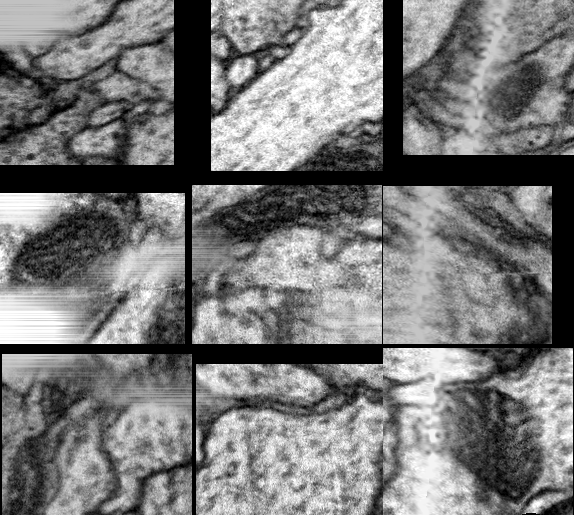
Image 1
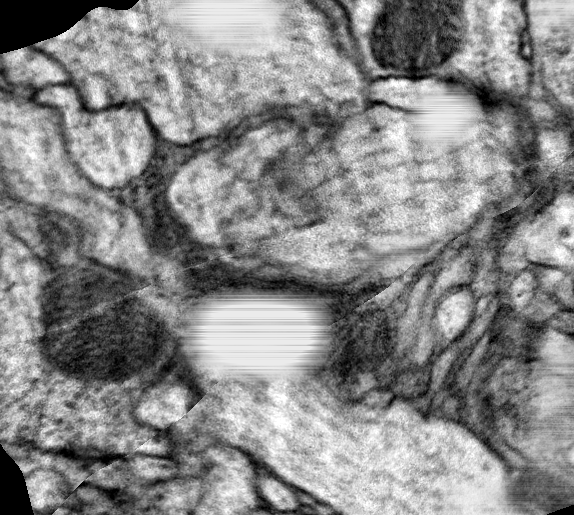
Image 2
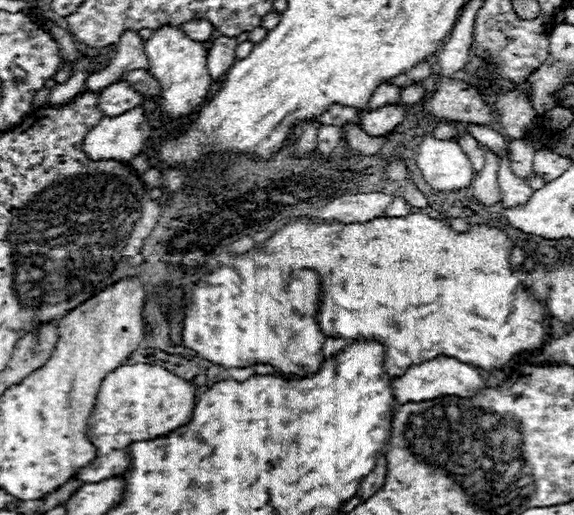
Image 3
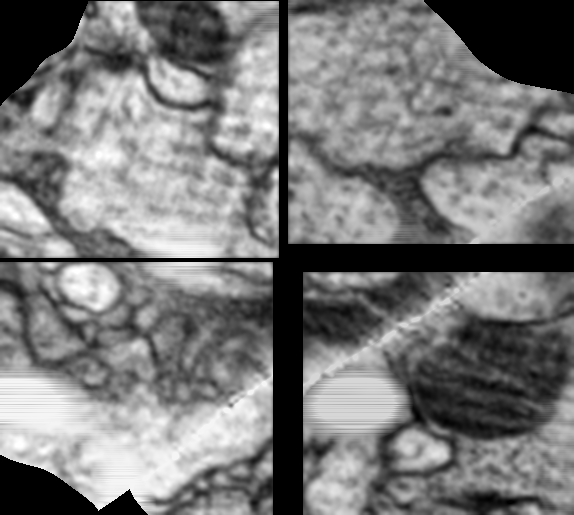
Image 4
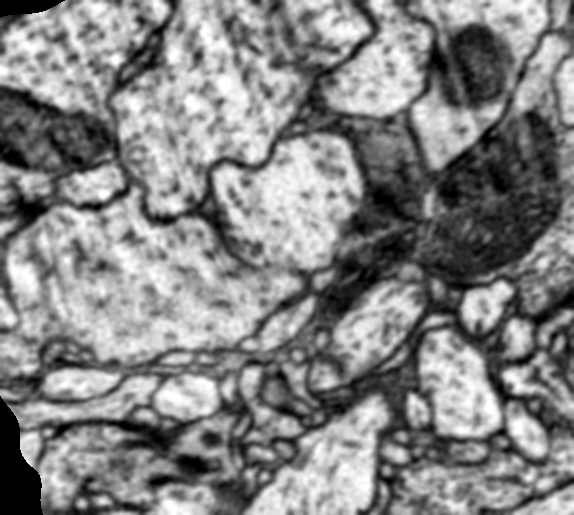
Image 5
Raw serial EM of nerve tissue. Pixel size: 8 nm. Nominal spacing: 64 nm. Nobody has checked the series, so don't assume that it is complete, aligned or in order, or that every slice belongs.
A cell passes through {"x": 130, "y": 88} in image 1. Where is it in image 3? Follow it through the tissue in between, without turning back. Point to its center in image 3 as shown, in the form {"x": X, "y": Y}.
{"x": 131, "y": 55}

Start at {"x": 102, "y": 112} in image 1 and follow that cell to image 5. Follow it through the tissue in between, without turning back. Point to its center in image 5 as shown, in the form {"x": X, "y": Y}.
{"x": 515, "y": 337}

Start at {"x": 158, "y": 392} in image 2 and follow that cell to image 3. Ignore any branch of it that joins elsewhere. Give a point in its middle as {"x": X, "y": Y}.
{"x": 120, "y": 139}

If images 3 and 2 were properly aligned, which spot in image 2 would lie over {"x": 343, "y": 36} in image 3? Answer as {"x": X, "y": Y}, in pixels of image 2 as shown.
{"x": 396, "y": 484}

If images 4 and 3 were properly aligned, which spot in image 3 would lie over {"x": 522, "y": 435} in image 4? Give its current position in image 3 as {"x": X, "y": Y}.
{"x": 25, "y": 199}

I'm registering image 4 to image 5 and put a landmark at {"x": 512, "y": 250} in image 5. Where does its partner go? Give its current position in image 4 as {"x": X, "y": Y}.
{"x": 477, "y": 426}

